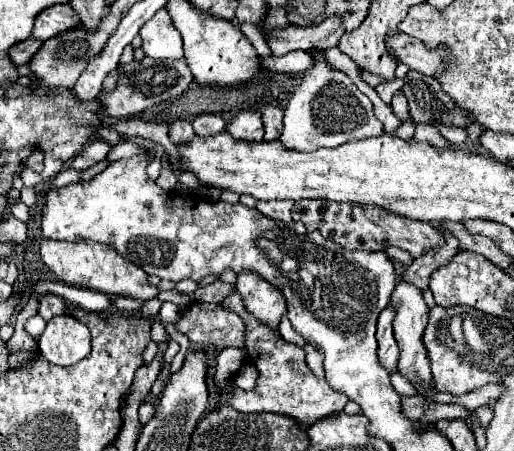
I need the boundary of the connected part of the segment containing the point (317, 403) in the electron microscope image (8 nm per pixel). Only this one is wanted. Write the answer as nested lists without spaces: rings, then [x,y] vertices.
[[[239,292],[231,294],[221,306],[237,312],[245,320],[245,324],[247,324],[247,340],[245,340],[247,342],[247,352],[249,352],[249,358],[253,358],[253,364],[259,370],[257,384],[255,384],[253,390],[241,390],[237,386],[231,388],[231,394],[229,394],[229,400],[227,400],[229,406],[235,406],[241,412],[283,414],[283,416],[293,418],[301,426],[301,430],[309,428],[319,418],[337,414],[345,408],[347,396],[341,396],[339,392],[333,392],[333,388],[329,388],[329,382],[325,378],[317,378],[309,370],[309,366],[305,364],[305,356],[303,356],[301,346],[285,342],[279,332],[275,332],[271,326],[263,324],[253,314],[249,314],[249,310],[245,308]]]

